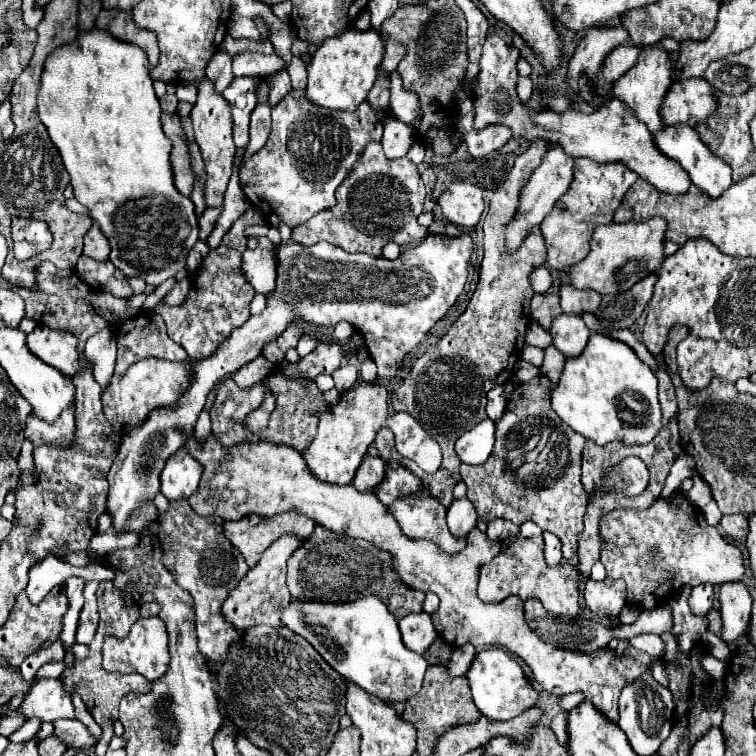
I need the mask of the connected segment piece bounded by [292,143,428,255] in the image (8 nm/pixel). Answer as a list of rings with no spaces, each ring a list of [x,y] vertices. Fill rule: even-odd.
[[[368,143],[360,153],[358,161],[354,163],[350,175],[338,187],[336,191],[338,203],[332,209],[326,209],[314,215],[312,219],[308,219],[306,223],[294,227],[292,237],[300,245],[314,245],[318,241],[328,241],[336,247],[342,247],[348,253],[380,255],[382,247],[388,241],[396,241],[398,245],[408,245],[410,241],[414,239],[422,241],[428,235],[428,229],[416,223],[418,215],[422,213],[424,197],[426,197],[426,189],[420,179],[420,173],[408,157],[390,161],[382,155],[380,143]],[[392,193],[398,195],[398,199],[392,197]]]

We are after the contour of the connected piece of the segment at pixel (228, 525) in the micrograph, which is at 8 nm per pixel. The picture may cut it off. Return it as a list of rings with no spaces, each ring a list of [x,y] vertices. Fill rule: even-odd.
[[[294,511],[280,513],[274,517],[260,517],[250,513],[238,521],[226,521],[224,531],[226,531],[226,537],[234,543],[234,547],[242,551],[242,555],[246,557],[246,563],[254,567],[260,561],[262,553],[276,539],[290,533],[306,541],[314,531],[314,525],[316,523],[312,519],[298,515]]]

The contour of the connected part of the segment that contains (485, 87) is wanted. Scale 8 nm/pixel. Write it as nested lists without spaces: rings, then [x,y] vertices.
[[[490,35],[482,47],[480,57],[480,73],[476,77],[476,87],[472,89],[474,95],[474,129],[484,129],[486,125],[504,125],[512,131],[514,137],[526,139],[528,143],[534,143],[538,139],[544,139],[548,147],[562,147],[566,155],[578,159],[588,157],[596,163],[624,163],[634,171],[640,179],[652,183],[658,191],[670,193],[670,195],[682,195],[692,185],[690,179],[686,179],[686,173],[678,167],[678,163],[670,163],[664,155],[658,155],[650,143],[650,131],[646,125],[618,99],[610,99],[606,103],[606,111],[594,111],[594,113],[580,113],[580,111],[552,111],[544,109],[544,113],[532,113],[516,95],[516,61],[520,59],[518,49],[506,45],[500,37]]]

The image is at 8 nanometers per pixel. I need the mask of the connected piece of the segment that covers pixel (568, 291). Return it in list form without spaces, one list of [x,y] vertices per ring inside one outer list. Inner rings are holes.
[[[564,283],[558,287],[558,295],[560,295],[560,305],[564,313],[574,313],[574,315],[580,315],[582,311],[594,313],[600,307],[600,295],[592,289],[580,291],[570,283]]]

